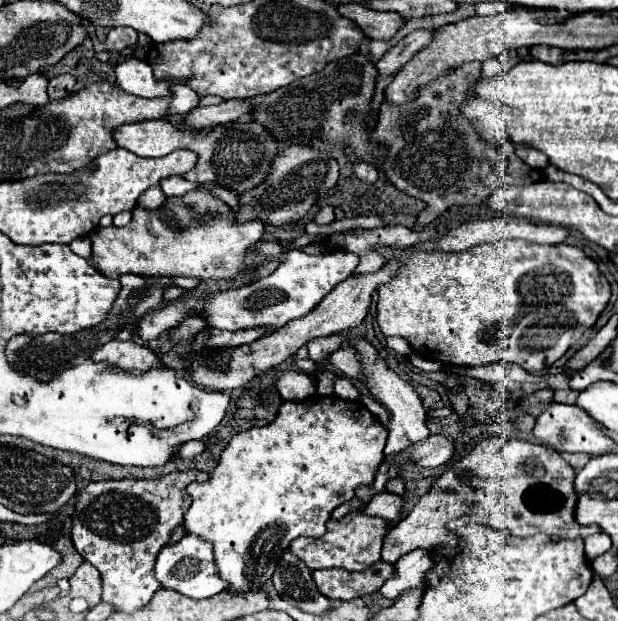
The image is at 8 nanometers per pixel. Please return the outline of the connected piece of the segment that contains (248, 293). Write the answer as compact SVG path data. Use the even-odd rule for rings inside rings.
M294 249L294 251L288 251L284 261L278 265L278 269L272 275L264 277L262 281L253 281L248 285L221 291L210 297L208 294L196 299L192 296L186 303L180 303L180 305L170 303L158 311L152 311L146 319L140 321L138 335L144 341L150 341L162 331L176 327L182 319L186 319L192 313L204 317L210 327L218 327L218 329L240 331L240 329L266 327L266 329L278 331L286 327L290 321L300 319L308 315L310 311L314 311L318 303L324 299L324 295L328 295L338 283L342 283L354 273L358 263L360 263L360 257L350 251L334 249L324 255L308 255L304 251ZM264 305L270 309L264 309Z

